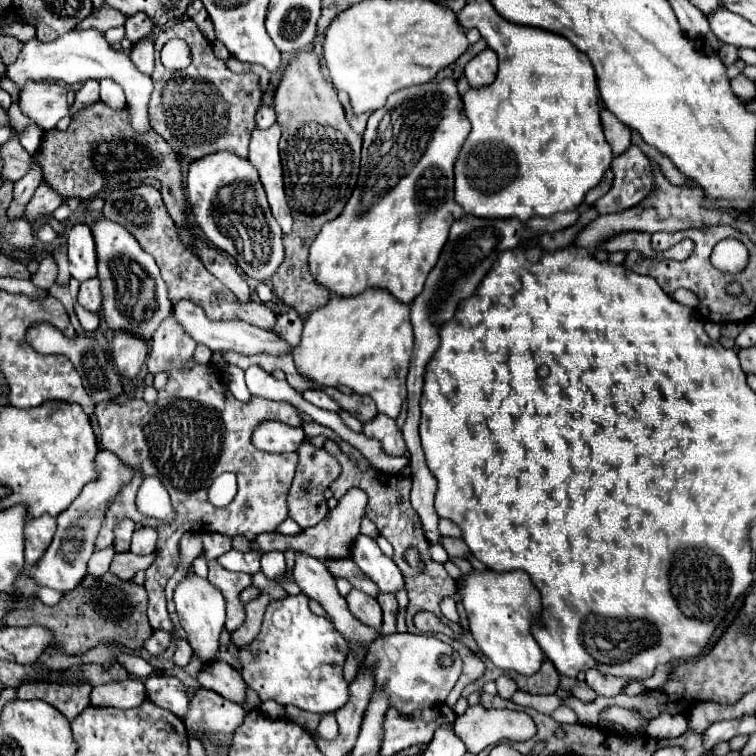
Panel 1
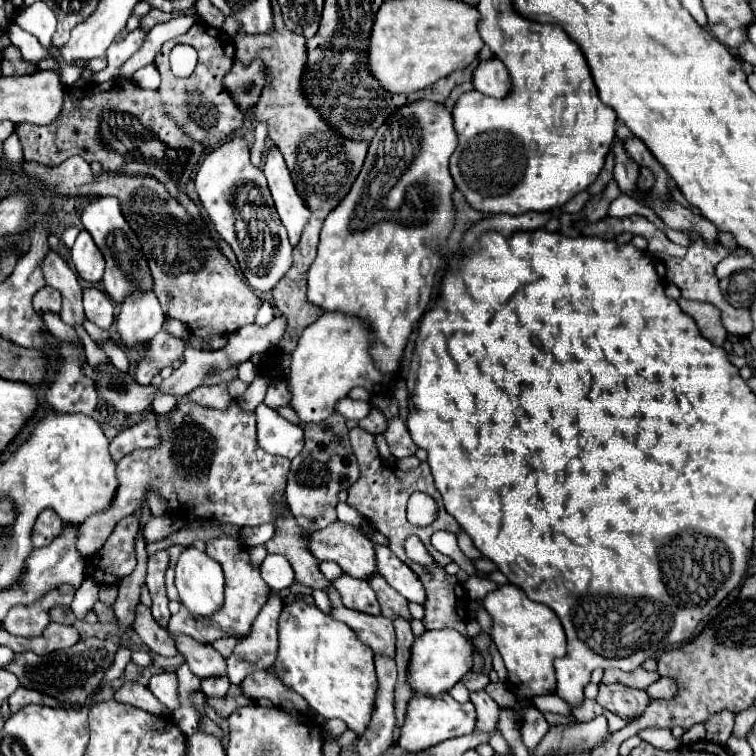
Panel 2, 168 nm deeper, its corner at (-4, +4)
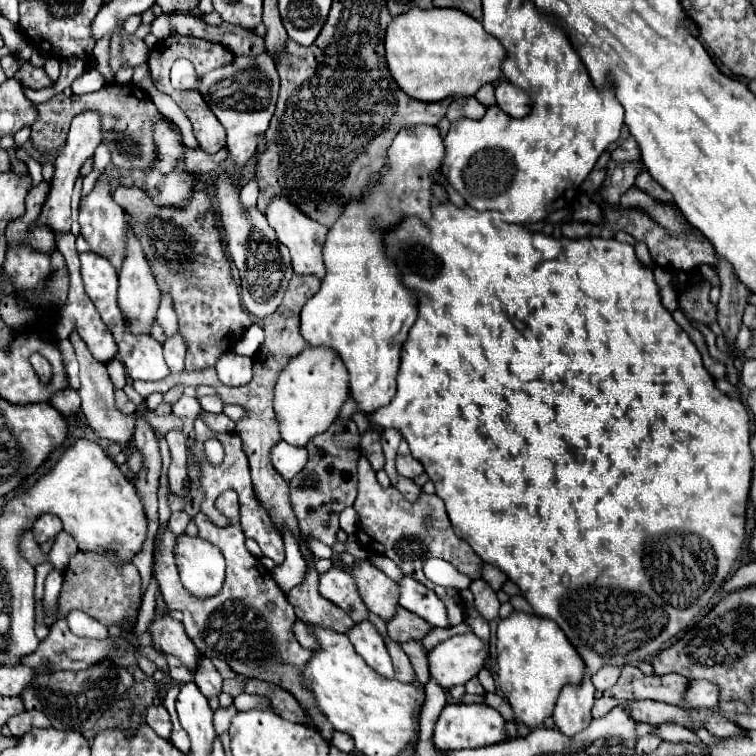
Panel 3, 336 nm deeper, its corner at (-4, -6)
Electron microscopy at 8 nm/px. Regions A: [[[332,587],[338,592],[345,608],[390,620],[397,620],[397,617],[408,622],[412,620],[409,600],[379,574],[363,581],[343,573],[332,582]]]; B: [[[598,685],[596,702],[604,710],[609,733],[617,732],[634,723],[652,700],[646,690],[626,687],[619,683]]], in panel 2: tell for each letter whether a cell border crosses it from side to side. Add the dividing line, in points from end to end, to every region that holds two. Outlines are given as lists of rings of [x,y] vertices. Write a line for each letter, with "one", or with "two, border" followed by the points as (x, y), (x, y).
A: two, border (368, 581), (378, 602), (380, 615)
B: two, border (604, 710), (614, 712), (624, 719), (635, 718)

